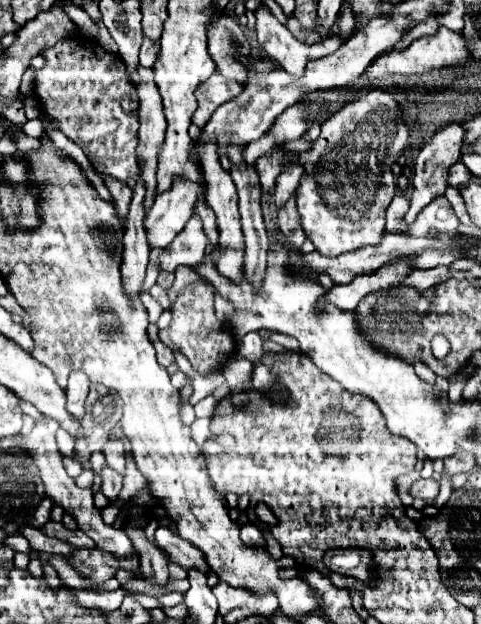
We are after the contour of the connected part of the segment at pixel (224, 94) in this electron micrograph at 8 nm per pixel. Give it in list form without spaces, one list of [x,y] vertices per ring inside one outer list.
[[[218,70],[210,76],[210,80],[206,80],[204,84],[198,86],[196,90],[196,100],[198,100],[198,110],[192,118],[192,122],[202,128],[212,112],[216,110],[216,106],[220,106],[222,102],[230,100],[230,98],[236,98],[238,92],[242,92],[242,84],[234,82],[234,80],[226,80]]]

